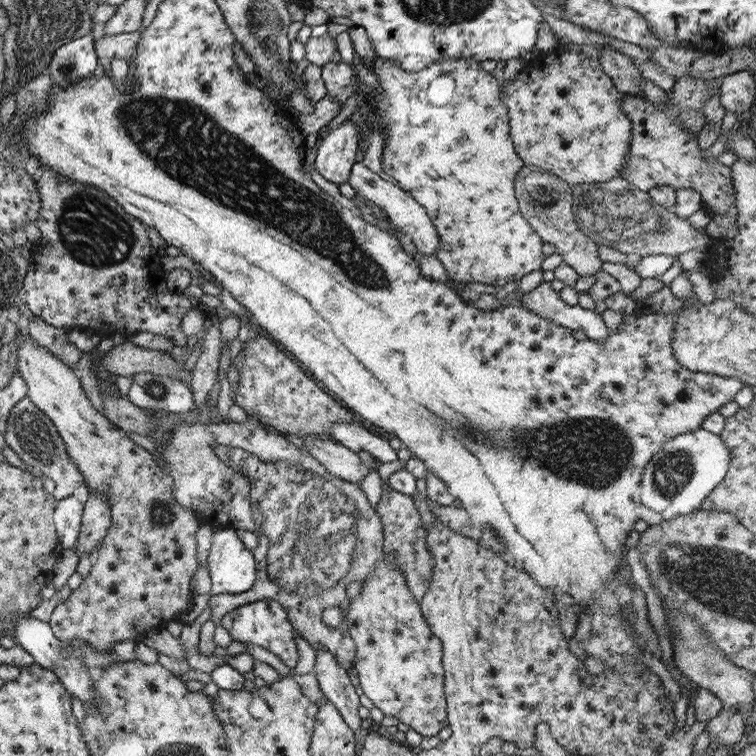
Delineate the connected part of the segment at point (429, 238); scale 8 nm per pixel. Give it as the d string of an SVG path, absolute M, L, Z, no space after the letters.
M355 162L351 166L347 183L353 188L355 196L361 197L361 199L365 199L379 207L379 210L385 213L385 219L411 239L417 251L427 256L434 256L434 250L438 245L438 234L435 227L427 217L425 210L413 198L410 198L404 190L385 182L376 173L368 170L361 162Z

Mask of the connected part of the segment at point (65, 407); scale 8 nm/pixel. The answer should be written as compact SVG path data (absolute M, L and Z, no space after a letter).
M24 336L24 341L21 344L16 344L16 342L13 341L13 343L10 343L9 345L12 352L11 357L16 360L16 372L21 374L20 379L23 380L26 386L26 396L37 408L41 409L53 423L59 438L61 438L63 445L65 445L66 453L69 455L69 458L72 458L73 464L75 464L77 470L83 477L82 484L84 484L90 492L104 494L110 508L110 533L106 533L102 538L100 545L96 548L89 574L81 581L81 584L79 584L77 588L71 589L71 595L69 595L67 601L61 603L59 600L51 612L49 622L47 622L51 633L61 642L69 642L73 640L73 638L78 638L78 640L85 641L85 643L95 647L95 649L103 651L103 649L107 649L111 643L121 643L123 641L132 640L137 634L146 633L146 631L149 631L151 628L159 629L171 620L179 619L181 614L185 612L185 606L190 603L193 597L192 590L190 589L190 582L197 567L196 530L199 527L196 522L195 514L184 509L178 502L175 502L174 496L172 495L172 478L154 461L152 455L141 446L133 443L128 433L120 428L115 428L103 414L97 413L97 411L93 409L93 406L89 403L89 399L85 398L85 395L83 394L83 389L81 389L79 380L73 375L73 371L67 365L64 365L59 358L53 356L48 350L37 346L28 336Z

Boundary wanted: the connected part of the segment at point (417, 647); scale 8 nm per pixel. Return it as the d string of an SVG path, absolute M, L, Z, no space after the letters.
M382 555L382 559L378 560L375 563L374 571L368 578L366 578L365 585L361 589L360 595L357 595L355 599L349 599L347 607L343 608L343 629L349 634L350 640L355 646L355 657L353 657L352 667L355 668L357 672L357 678L359 682L359 687L363 691L363 696L368 698L375 708L379 708L383 713L383 716L391 716L395 718L398 722L407 724L411 727L411 730L415 730L417 734L423 736L437 736L439 730L443 726L448 726L447 717L446 717L446 702L445 694L443 693L443 666L441 665L442 658L442 647L439 640L429 631L429 627L425 623L423 616L420 611L420 604L412 597L411 591L408 589L408 586L405 584L404 574L400 570L395 569L395 566L390 566L388 564L388 558Z

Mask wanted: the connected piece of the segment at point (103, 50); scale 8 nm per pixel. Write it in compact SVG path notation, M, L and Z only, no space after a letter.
M140 31L114 35L102 35L93 39L93 48L102 68L109 72L111 60L122 58L129 62L132 59L136 42L139 40Z

